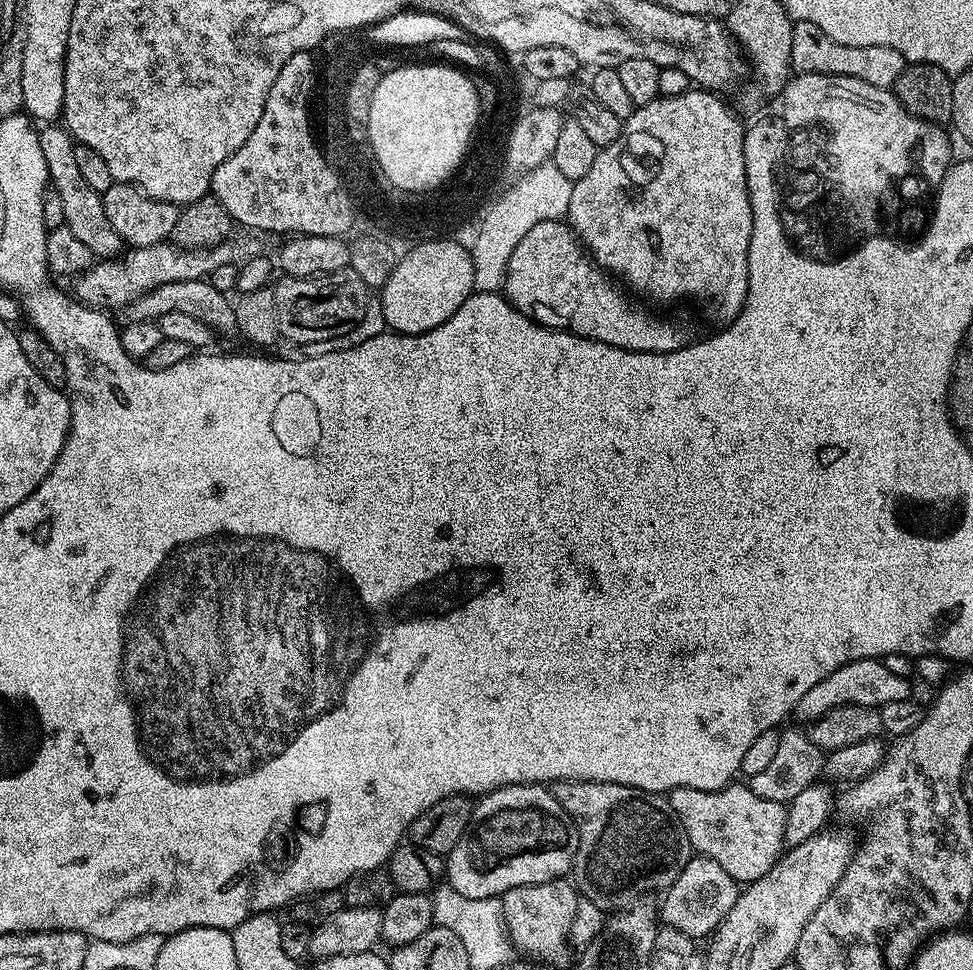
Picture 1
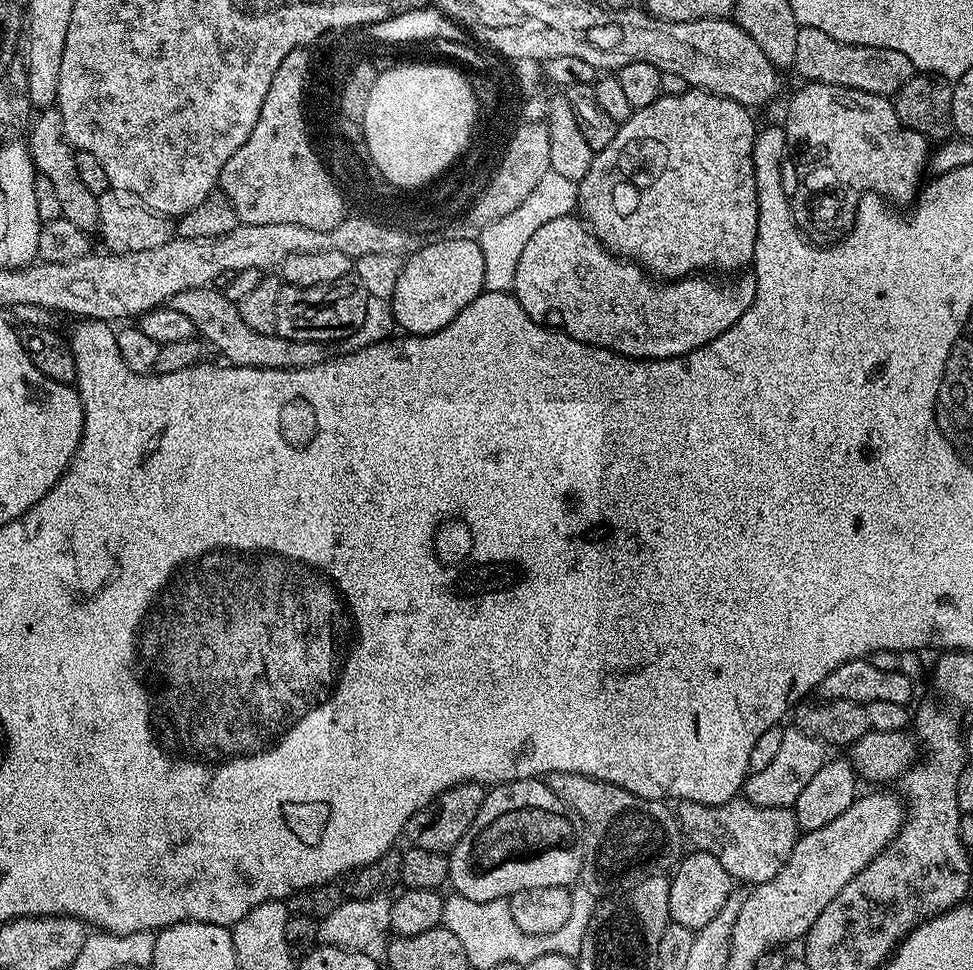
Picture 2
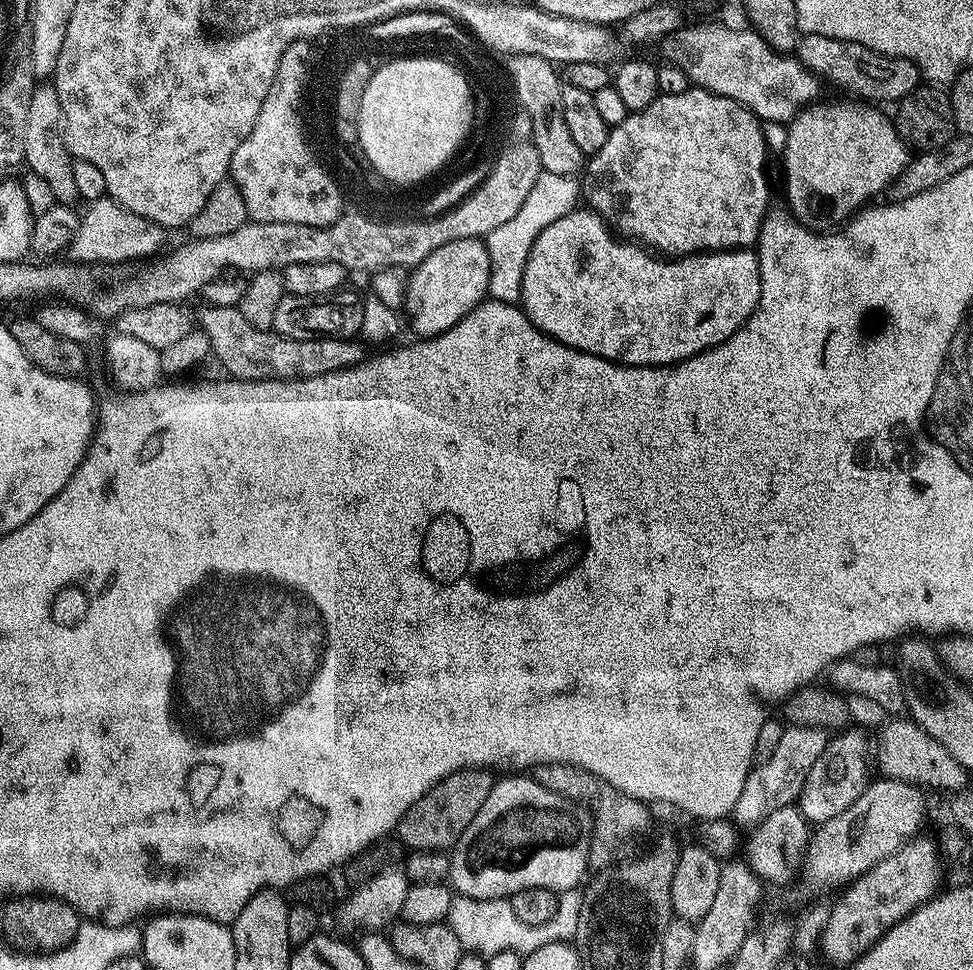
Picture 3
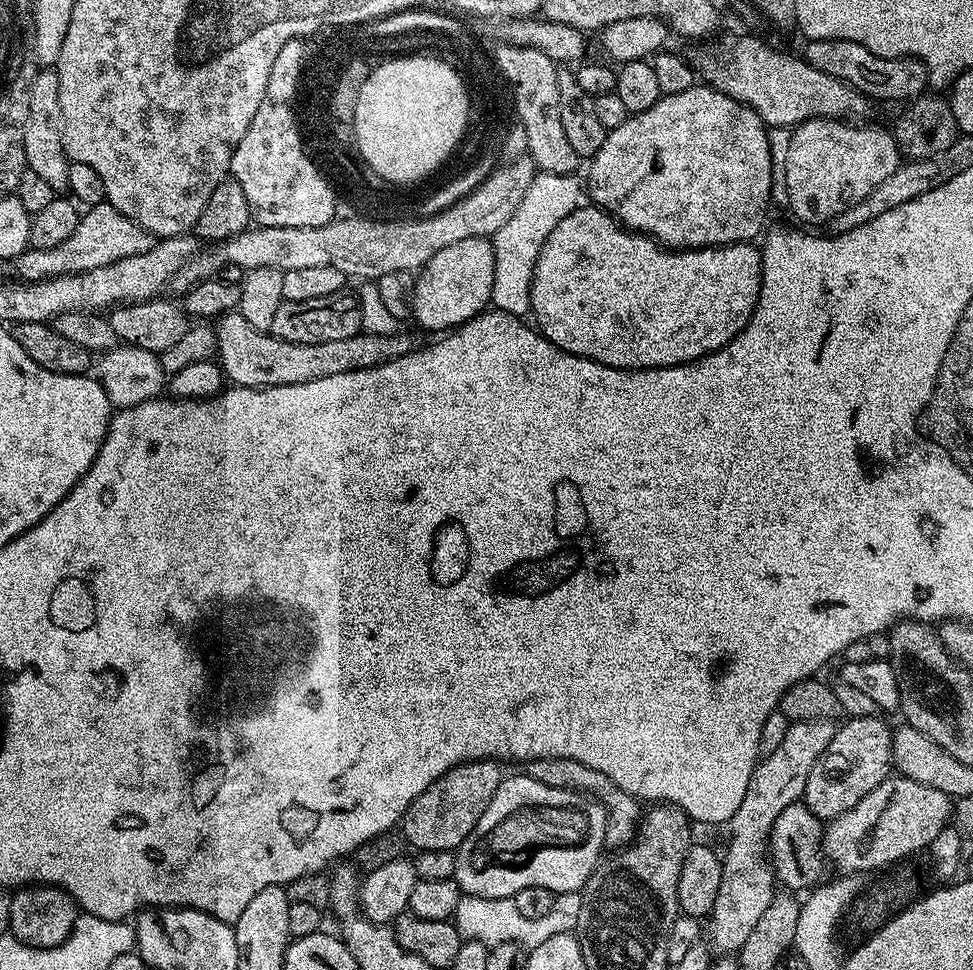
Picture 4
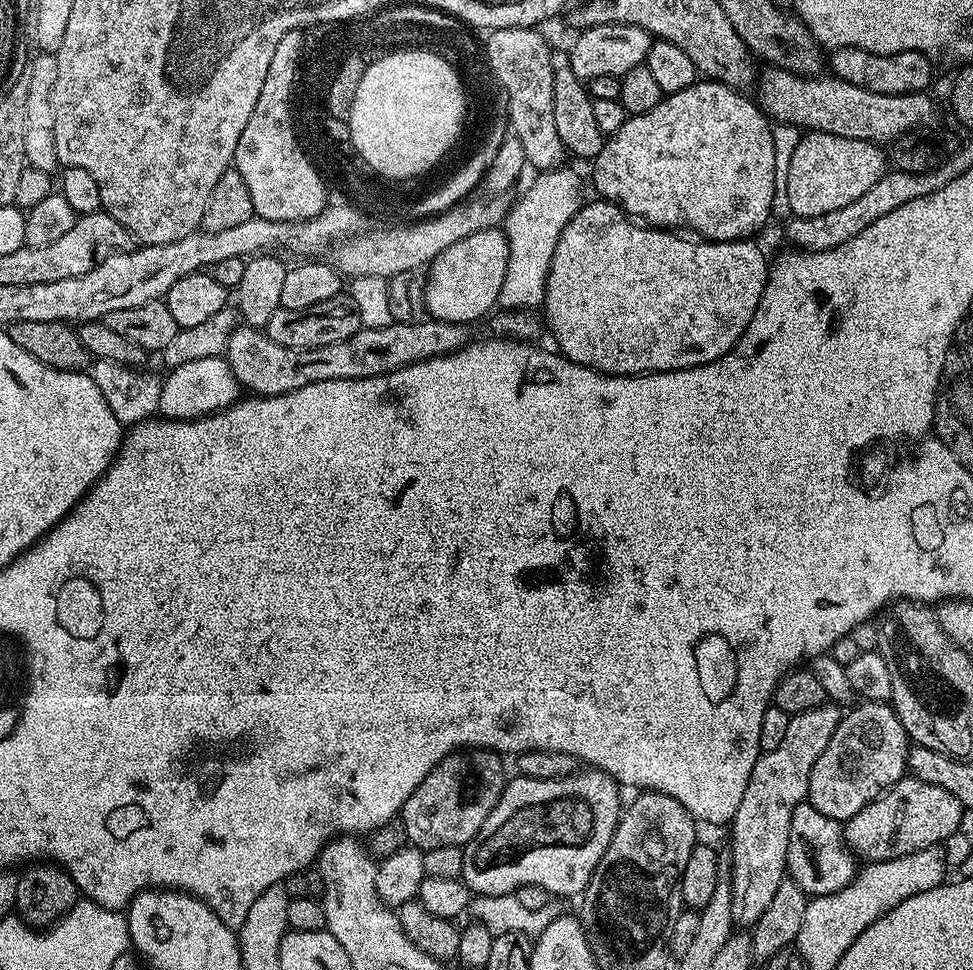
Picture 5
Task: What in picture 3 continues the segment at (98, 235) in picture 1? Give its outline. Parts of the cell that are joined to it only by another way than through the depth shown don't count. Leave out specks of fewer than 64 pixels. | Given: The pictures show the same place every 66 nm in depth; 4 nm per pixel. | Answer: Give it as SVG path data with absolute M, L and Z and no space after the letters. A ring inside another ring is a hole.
M41 83L30 98L30 114L26 117L26 138L24 139L24 164L27 171L38 174L38 178L46 178L50 182L50 191L58 204L69 206L77 203L74 186L74 157L64 144L64 115L62 102L58 102L58 94L51 83Z

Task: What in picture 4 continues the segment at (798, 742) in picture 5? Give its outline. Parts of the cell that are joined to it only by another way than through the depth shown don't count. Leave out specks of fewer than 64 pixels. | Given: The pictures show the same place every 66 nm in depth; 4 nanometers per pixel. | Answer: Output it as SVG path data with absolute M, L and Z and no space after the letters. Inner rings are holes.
M831 720L789 723L786 739L780 743L778 750L763 757L752 772L750 786L746 786L746 798L742 798L742 806L738 806L730 821L732 841L728 844L728 853L722 856L722 882L718 886L718 898L714 898L714 906L706 920L706 940L713 953L739 953L746 938L754 934L754 926L758 926L762 914L766 914L770 902L778 895L776 874L766 855L768 836L778 814L803 797L806 778L810 770L814 770L814 762L818 762L830 746L830 738L834 738L836 729L837 725Z

